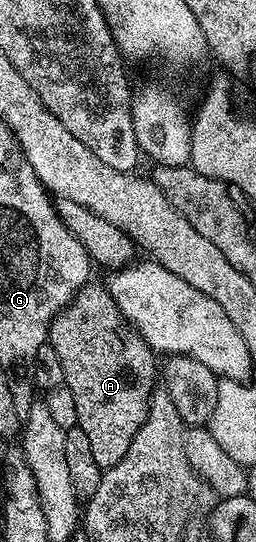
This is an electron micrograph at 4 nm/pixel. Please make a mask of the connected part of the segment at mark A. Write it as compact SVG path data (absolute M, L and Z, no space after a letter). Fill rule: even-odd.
M95 282L84 283L56 315L49 341L61 361L63 383L77 405L77 426L89 437L97 465L106 469L129 453L129 445L145 421L151 392L157 387L157 355L123 318L106 286Z

